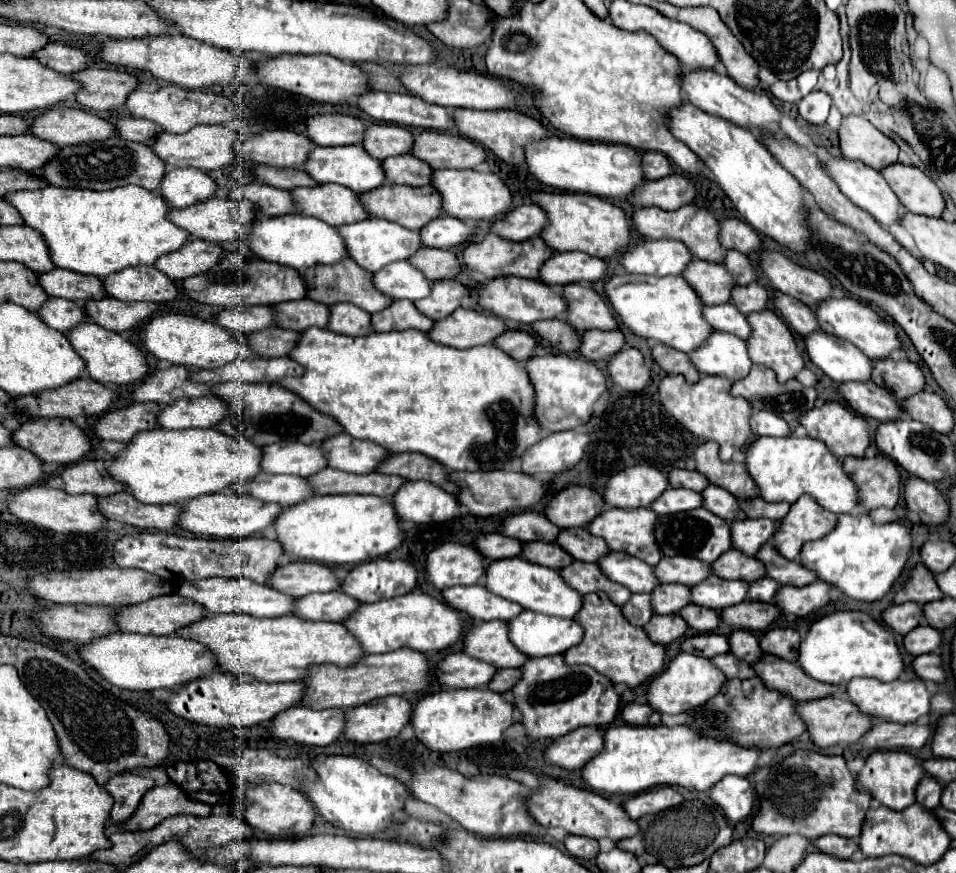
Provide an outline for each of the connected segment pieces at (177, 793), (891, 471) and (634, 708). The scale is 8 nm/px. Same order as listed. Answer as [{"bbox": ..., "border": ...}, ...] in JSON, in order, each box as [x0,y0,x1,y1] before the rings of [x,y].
[{"bbox":[118,783,212,831],"border":[[[166,783],[162,787],[150,789],[144,795],[138,811],[132,815],[132,819],[128,819],[124,825],[118,827],[122,831],[142,831],[142,829],[152,829],[164,819],[174,815],[206,817],[210,813],[212,813],[212,805],[188,799],[188,795],[180,791],[180,787],[176,787],[174,783]]]},{"bbox":[842,453,900,511],"border":[[[882,453],[872,459],[848,457],[842,461],[842,467],[856,485],[860,507],[866,511],[878,507],[894,509],[900,495],[900,473],[892,459]]]},{"bbox":[622,703,660,725],"border":[[[640,703],[624,705],[622,719],[628,725],[658,725],[660,723],[660,715],[652,711],[648,705],[640,705]]]}]

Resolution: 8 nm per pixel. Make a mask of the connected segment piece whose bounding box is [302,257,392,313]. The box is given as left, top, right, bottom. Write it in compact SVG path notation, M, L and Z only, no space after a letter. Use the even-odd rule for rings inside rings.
M348 257L340 259L340 263L334 263L334 265L310 267L308 271L302 273L302 279L306 283L306 297L310 297L312 301L318 301L318 303L324 303L324 305L334 305L334 303L340 303L340 301L348 301L348 303L354 303L356 307L360 307L368 313L376 313L376 311L382 311L384 307L388 307L392 303L390 297L382 295L372 285L372 273L358 267ZM308 283L310 283L310 289L308 289Z

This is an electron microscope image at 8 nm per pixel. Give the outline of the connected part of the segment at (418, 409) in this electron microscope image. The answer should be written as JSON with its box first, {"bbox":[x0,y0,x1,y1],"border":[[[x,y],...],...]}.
{"bbox":[278,327,544,471],"border":[[[310,327],[308,331],[300,333],[300,347],[296,347],[296,351],[292,351],[292,355],[288,355],[290,359],[296,359],[296,363],[300,363],[304,367],[304,375],[302,377],[292,377],[292,379],[280,379],[278,385],[282,385],[284,389],[300,395],[308,405],[312,405],[316,411],[326,413],[330,417],[334,417],[342,429],[352,435],[354,439],[364,439],[364,441],[372,441],[380,447],[384,447],[388,453],[404,453],[404,451],[416,451],[422,455],[428,455],[430,459],[436,459],[438,463],[442,463],[448,471],[494,471],[494,469],[516,469],[520,455],[532,447],[534,443],[538,443],[544,437],[544,431],[538,427],[536,419],[532,417],[532,405],[534,405],[534,389],[532,383],[524,371],[524,367],[514,361],[512,357],[508,357],[504,351],[496,349],[494,345],[480,345],[480,347],[470,347],[470,349],[454,349],[454,347],[446,347],[446,345],[438,345],[434,341],[428,339],[426,333],[420,333],[416,329],[408,329],[408,331],[390,331],[390,333],[370,333],[366,337],[346,337],[346,335],[338,335],[332,333],[328,329],[316,329]]]}

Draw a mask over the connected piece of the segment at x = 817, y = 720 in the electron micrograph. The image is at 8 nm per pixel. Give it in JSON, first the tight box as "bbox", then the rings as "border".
{"bbox":[796,697,874,747],"border":[[[824,697],[824,699],[796,703],[796,713],[806,723],[806,729],[810,733],[810,739],[812,739],[812,743],[816,747],[856,743],[864,735],[864,731],[868,731],[874,725],[874,719],[872,717],[868,717],[860,709],[856,709],[852,705],[852,701],[840,699],[840,697]]]}

